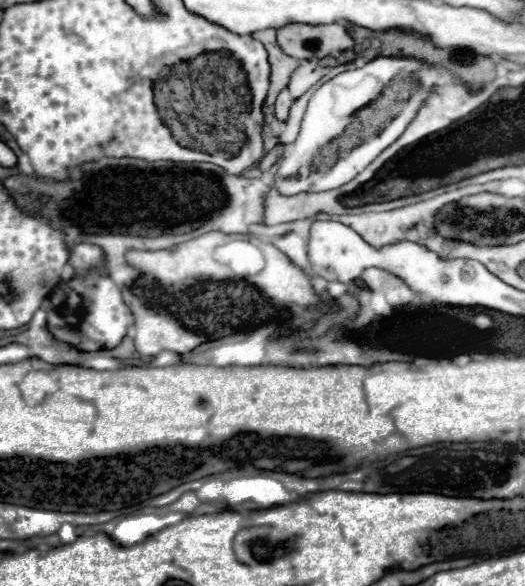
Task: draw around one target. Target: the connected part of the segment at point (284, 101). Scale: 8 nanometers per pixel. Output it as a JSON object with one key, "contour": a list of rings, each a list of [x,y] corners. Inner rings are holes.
{"contour":[[[284,89],[284,91],[278,95],[278,99],[276,99],[276,117],[278,117],[280,121],[286,121],[286,119],[288,119],[288,111],[290,111],[292,103],[294,103],[294,99],[292,99],[290,93]]]}

